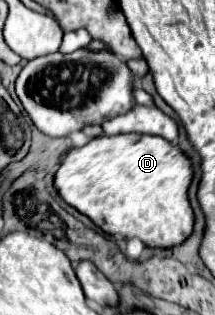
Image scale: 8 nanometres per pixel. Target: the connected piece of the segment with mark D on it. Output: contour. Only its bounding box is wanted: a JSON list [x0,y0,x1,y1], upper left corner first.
[55,135,193,247]

